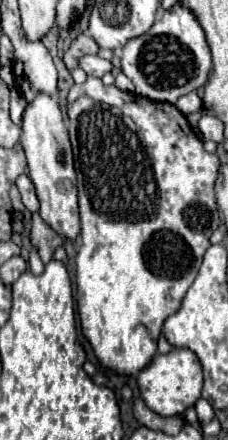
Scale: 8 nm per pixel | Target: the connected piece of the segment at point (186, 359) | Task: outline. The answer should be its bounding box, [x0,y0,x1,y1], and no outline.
[138,349,202,417]

